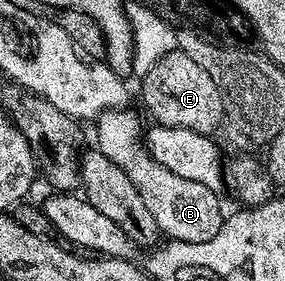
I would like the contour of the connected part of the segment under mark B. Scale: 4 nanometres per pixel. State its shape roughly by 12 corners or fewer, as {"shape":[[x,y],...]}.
{"shape":[[110,109],[97,149],[132,179],[159,233],[216,238],[219,193],[172,174],[145,148],[140,120]]}

